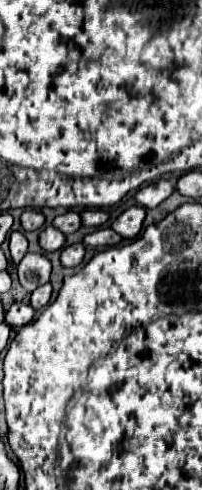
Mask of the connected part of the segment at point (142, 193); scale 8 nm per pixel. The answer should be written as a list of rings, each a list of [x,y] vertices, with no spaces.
[[[160,178],[160,180],[154,180],[150,182],[148,186],[142,186],[138,192],[136,192],[136,202],[144,208],[156,208],[160,202],[164,202],[170,194],[174,192],[174,186],[170,180],[166,178]]]

